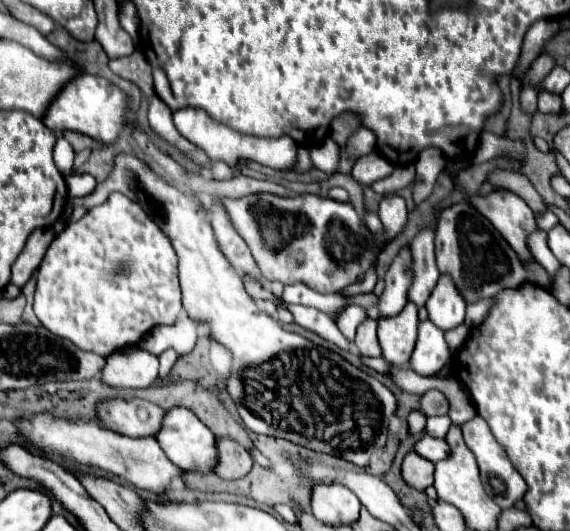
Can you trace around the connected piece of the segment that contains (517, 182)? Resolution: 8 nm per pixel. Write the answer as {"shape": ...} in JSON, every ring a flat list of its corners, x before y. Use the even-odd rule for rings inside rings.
{"shape":[[497,168,489,175,489,183,502,188,507,187,508,190,523,197,533,211,545,211,545,201,539,197,529,179,520,171]]}

